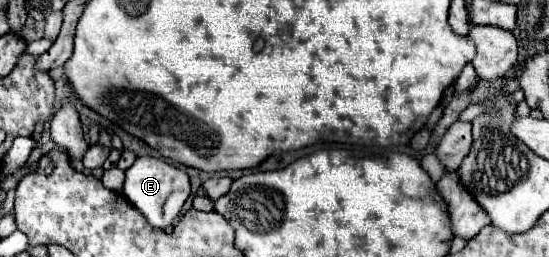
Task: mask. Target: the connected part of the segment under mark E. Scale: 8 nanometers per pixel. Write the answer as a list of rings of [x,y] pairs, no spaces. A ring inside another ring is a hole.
[[[138,157],[134,165],[126,171],[126,181],[122,187],[124,197],[146,217],[146,221],[154,229],[166,229],[174,217],[178,217],[184,201],[190,195],[190,181],[188,175],[158,157]],[[170,199],[170,211],[164,211],[164,203]]]

